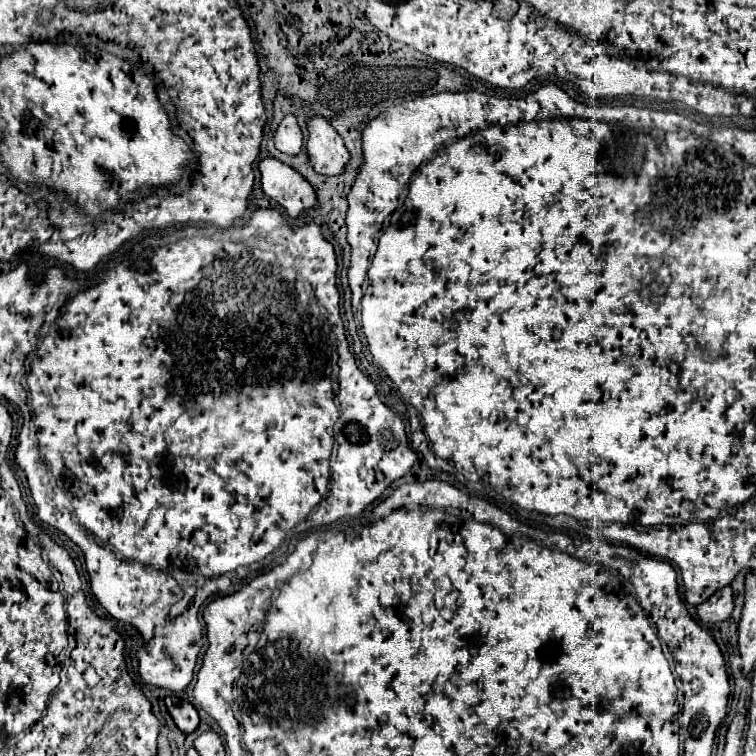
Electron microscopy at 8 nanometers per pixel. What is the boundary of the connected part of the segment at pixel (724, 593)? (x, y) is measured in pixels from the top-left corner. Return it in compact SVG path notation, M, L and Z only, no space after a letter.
M724 586L720 590L716 590L716 594L712 594L706 602L702 602L700 606L696 606L696 614L702 622L722 622L732 614L734 608L734 600L732 600L732 590L730 586Z

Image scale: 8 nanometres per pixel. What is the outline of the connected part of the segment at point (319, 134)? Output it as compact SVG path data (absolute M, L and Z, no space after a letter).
M320 114L306 118L306 126L306 152L312 168L324 176L344 174L350 154L344 146L344 140L340 140L340 134L336 134L336 130L332 130L332 124Z

